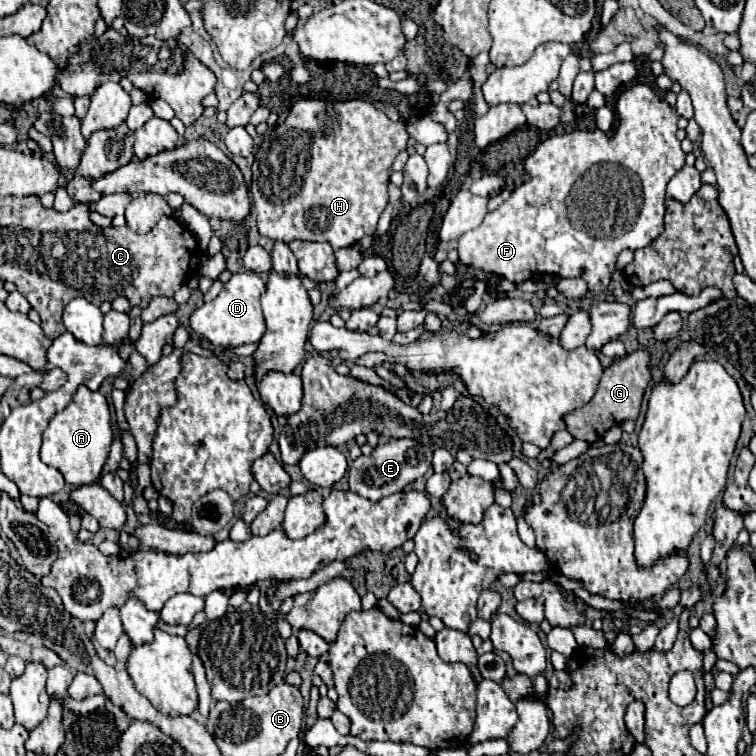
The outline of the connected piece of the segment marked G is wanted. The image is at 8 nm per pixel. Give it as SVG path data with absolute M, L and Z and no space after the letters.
M635 350L631 354L625 354L623 358L615 360L609 368L603 370L595 396L579 410L571 410L571 414L567 414L565 418L567 430L575 438L581 438L593 444L611 426L621 424L623 420L637 420L641 402L643 402L643 394L649 384L651 384L651 354L647 350Z

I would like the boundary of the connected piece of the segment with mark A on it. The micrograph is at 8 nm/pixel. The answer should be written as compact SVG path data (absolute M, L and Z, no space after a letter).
M79 386L71 404L63 412L57 412L55 418L49 422L43 434L41 460L57 468L63 474L65 482L71 486L93 484L101 476L101 470L109 456L111 442L113 442L113 428L107 398L101 392L89 390L87 386Z

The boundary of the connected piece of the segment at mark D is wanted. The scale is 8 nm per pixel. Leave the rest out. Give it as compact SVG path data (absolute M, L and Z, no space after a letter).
M255 272L233 274L215 300L205 302L203 306L199 306L197 310L191 312L189 328L199 338L203 338L219 348L259 342L261 336L265 334L265 318L261 314L261 304L259 304L263 290L265 290L265 282Z

